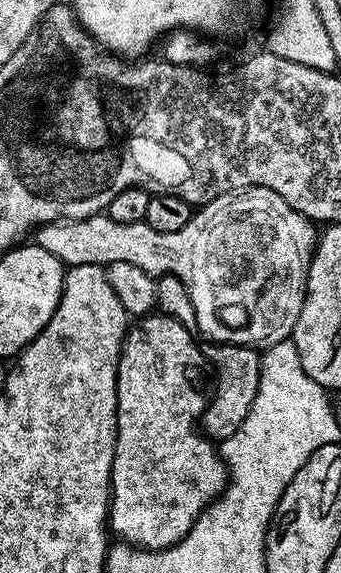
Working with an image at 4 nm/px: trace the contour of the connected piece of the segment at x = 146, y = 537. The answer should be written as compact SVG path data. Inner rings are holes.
M151 313L141 316L138 323L129 328L126 340L122 343L122 352L118 362L118 432L114 446L114 460L112 461L112 477L110 478L110 517L108 527L111 532L118 534L117 538L124 543L132 543L141 547L143 551L162 551L166 547L176 545L190 532L192 525L219 495L226 489L228 476L226 462L222 460L219 448L207 439L200 430L200 420L208 402L208 360L203 348L198 347L194 340L195 332L187 324L176 321L170 315Z

